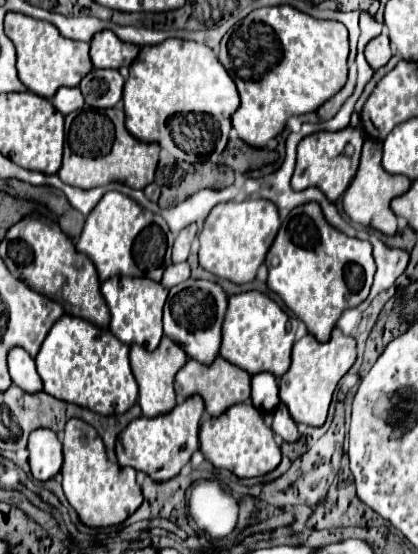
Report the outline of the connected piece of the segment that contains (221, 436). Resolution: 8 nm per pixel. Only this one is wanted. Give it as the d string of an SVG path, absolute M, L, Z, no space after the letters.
M252 403L232 405L220 417L206 419L200 425L200 451L204 457L220 469L232 471L236 477L260 477L270 473L280 463L280 447L274 441L274 433L264 425L264 419Z

